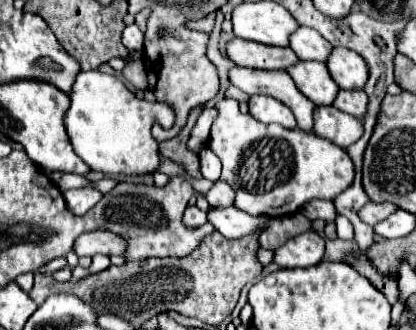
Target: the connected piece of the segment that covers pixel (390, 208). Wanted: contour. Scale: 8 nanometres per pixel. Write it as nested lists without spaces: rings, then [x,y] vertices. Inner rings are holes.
[[[369,202],[369,204],[365,204],[365,208],[361,208],[359,216],[361,216],[361,220],[363,220],[363,222],[367,222],[367,224],[375,226],[377,222],[385,220],[387,216],[391,216],[391,214],[393,214],[393,212],[397,212],[397,210],[399,210],[399,208],[397,208],[395,204],[391,204],[391,202],[383,202],[383,204]]]

